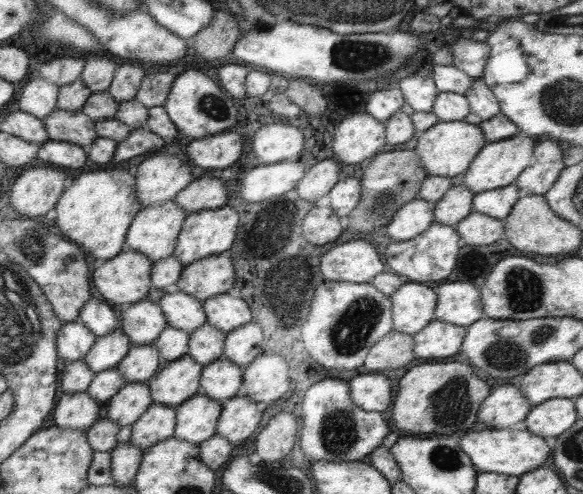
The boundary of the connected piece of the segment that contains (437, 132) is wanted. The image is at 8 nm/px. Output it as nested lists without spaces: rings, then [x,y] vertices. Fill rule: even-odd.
[[[464,120],[438,121],[434,126],[420,133],[414,152],[430,175],[452,177],[464,174],[474,157],[486,144],[483,131],[476,124]]]

